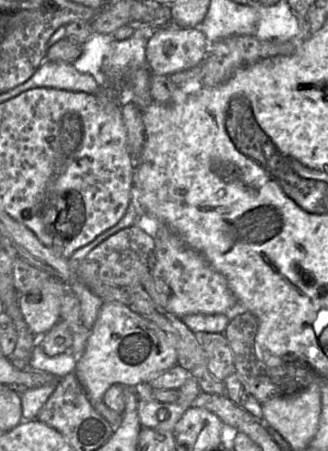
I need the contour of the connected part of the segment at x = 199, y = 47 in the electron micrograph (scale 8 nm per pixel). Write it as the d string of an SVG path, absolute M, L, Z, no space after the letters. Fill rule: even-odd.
M161 27L149 38L147 66L152 74L172 75L201 65L210 42L203 32L189 27Z

